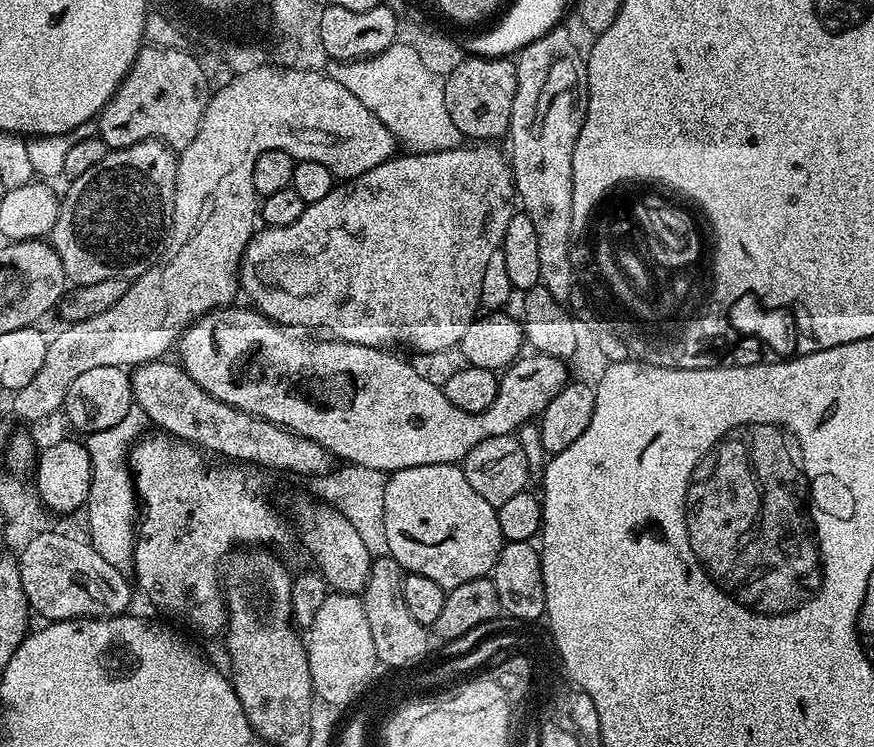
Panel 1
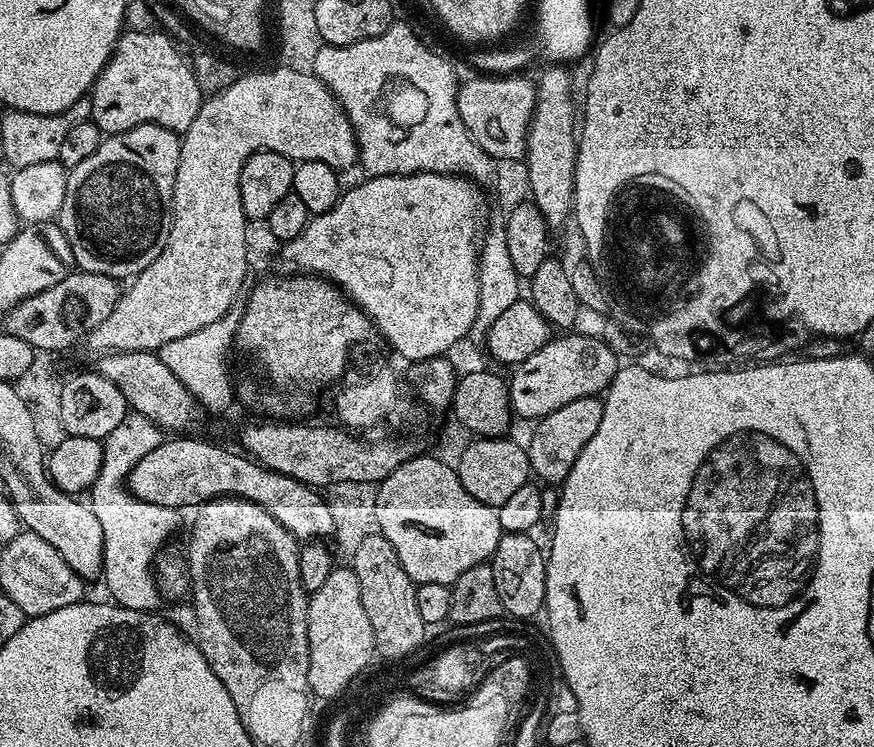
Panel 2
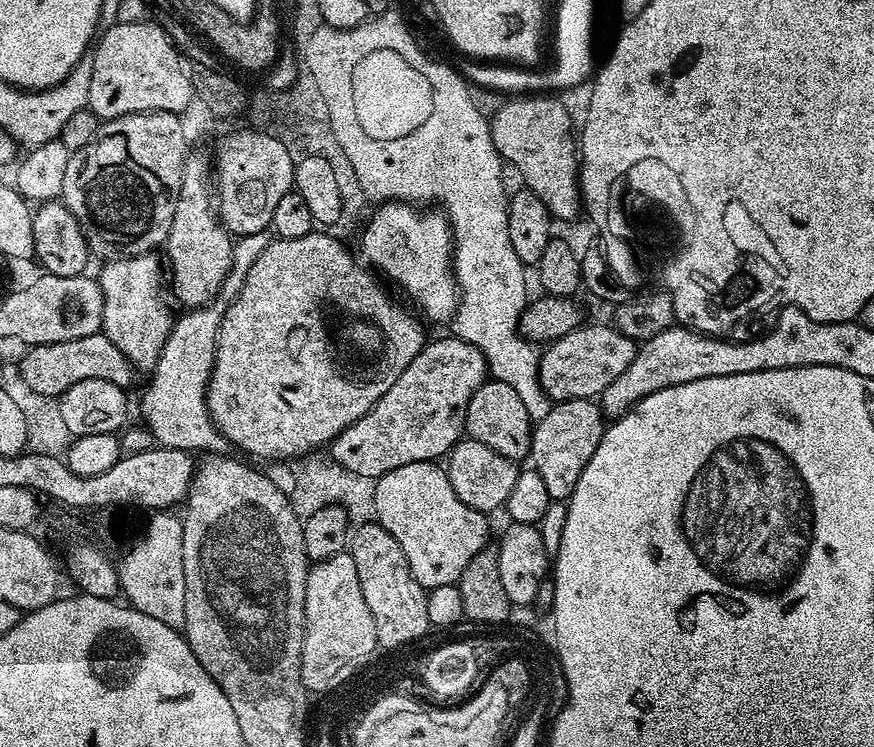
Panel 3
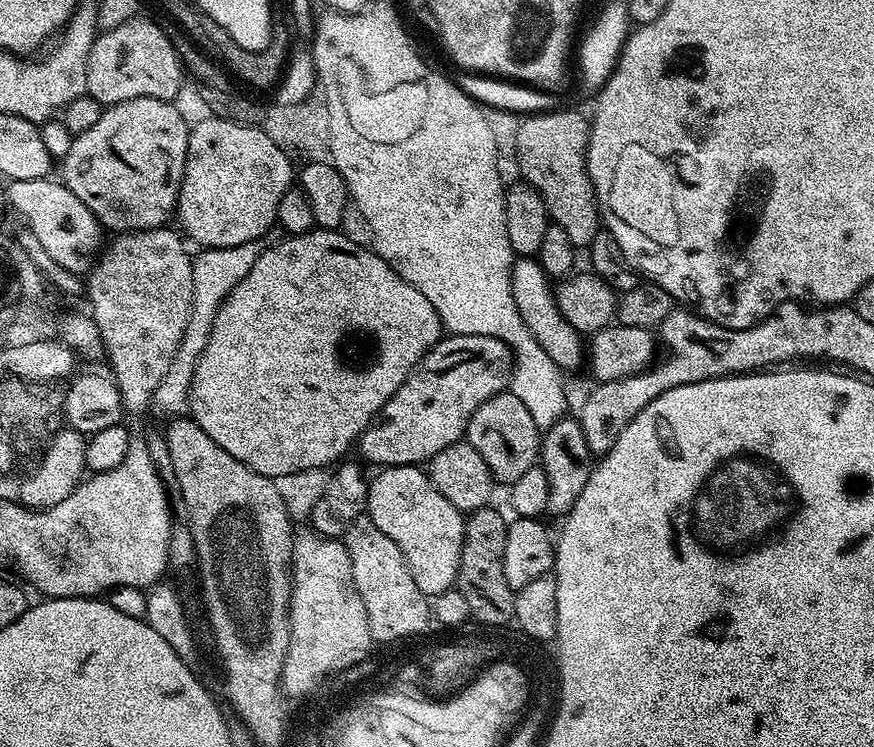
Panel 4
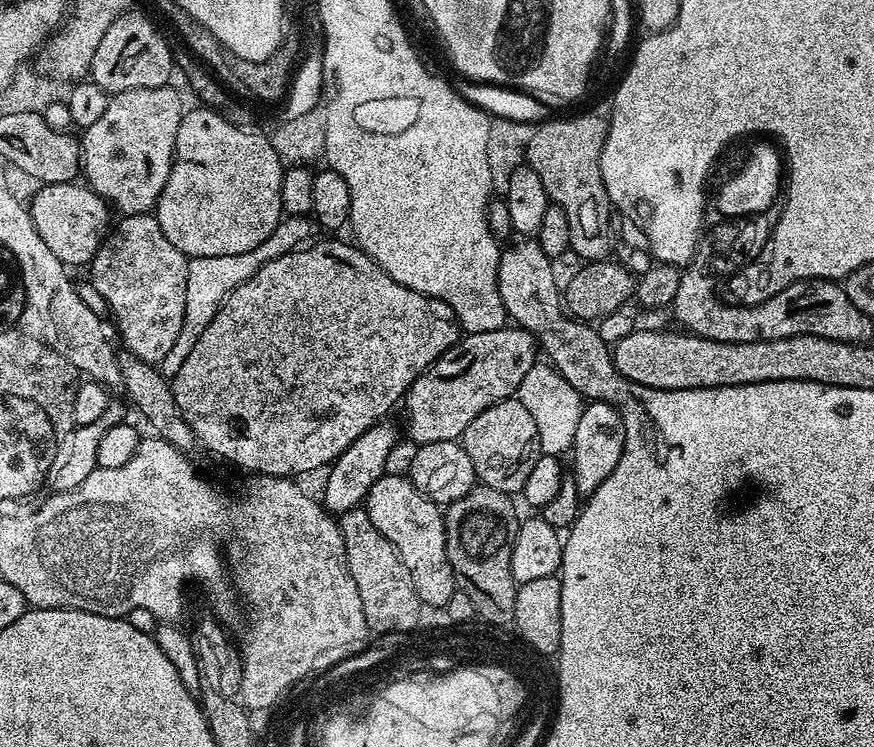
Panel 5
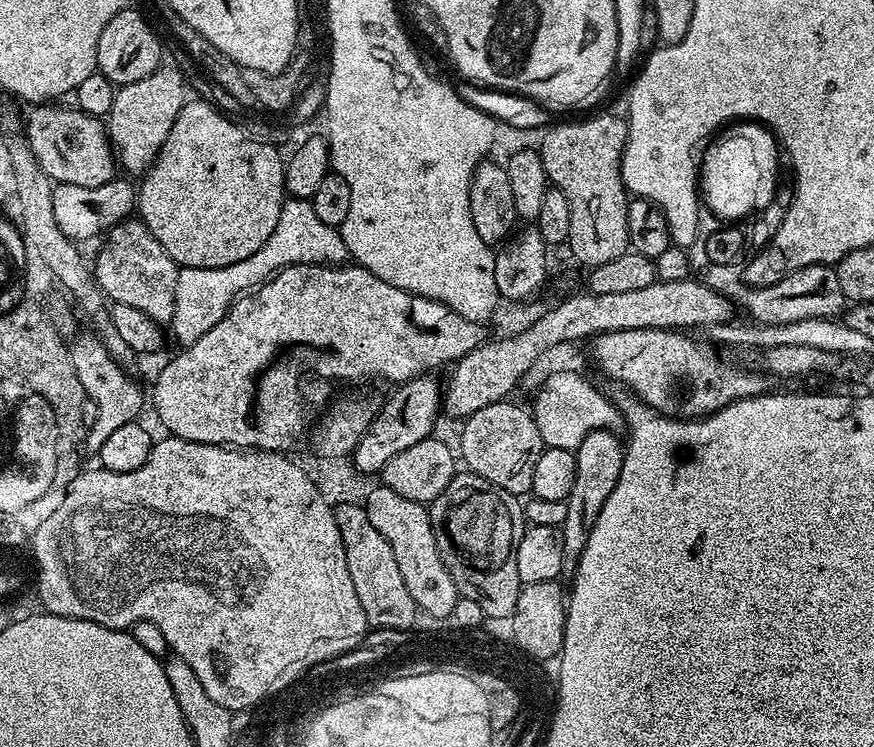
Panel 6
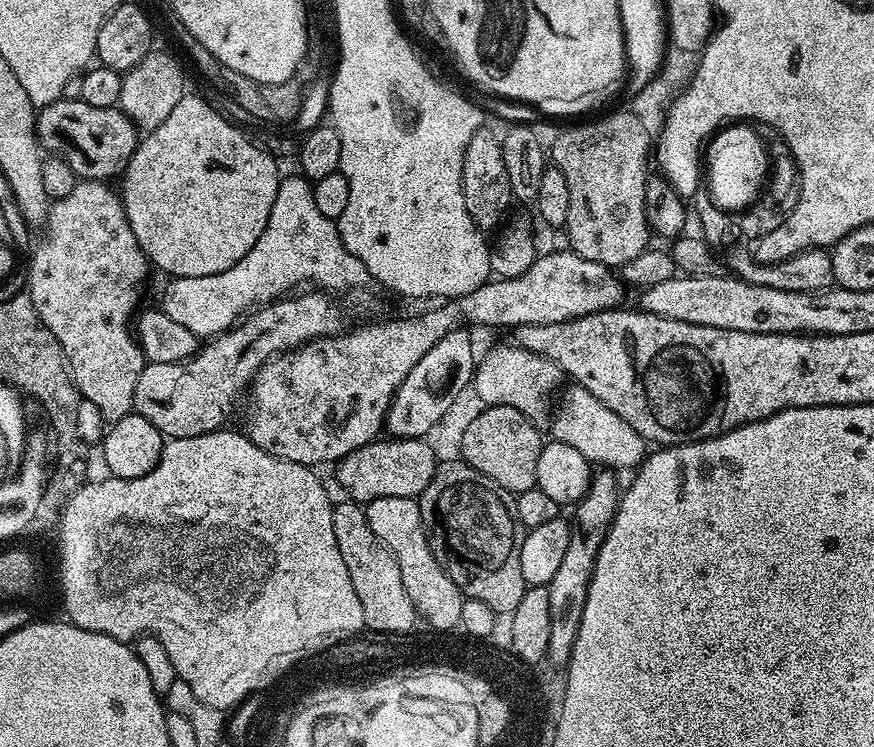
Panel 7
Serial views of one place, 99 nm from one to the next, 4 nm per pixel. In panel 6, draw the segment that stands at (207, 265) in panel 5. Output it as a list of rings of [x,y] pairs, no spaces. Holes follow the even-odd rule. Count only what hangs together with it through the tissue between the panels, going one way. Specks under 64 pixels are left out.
[[[295,198],[285,199],[282,210],[278,214],[278,226],[274,226],[274,231],[270,233],[270,238],[266,238],[266,242],[262,242],[262,246],[258,250],[254,250],[254,254],[250,254],[250,258],[242,258],[242,262],[234,262],[234,266],[222,266],[221,268],[180,268],[177,274],[177,286],[174,288],[174,314],[170,323],[170,332],[176,335],[177,345],[187,346],[198,342],[198,338],[202,338],[202,334],[206,334],[206,330],[214,330],[214,326],[218,326],[218,322],[222,322],[222,318],[227,314],[229,306],[238,299],[241,294],[251,292],[254,288],[259,288],[261,284],[265,283],[273,276],[273,274],[280,271],[281,268],[289,268],[295,264],[331,264],[339,266],[349,259],[346,246],[342,242],[339,231],[334,226],[326,226],[326,222],[321,222],[318,214],[314,214],[314,206],[311,200],[297,200]]]

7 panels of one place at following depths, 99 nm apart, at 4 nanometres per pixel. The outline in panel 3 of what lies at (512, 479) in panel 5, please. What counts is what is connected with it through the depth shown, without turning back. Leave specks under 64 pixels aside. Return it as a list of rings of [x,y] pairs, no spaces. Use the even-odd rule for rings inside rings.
[[[487,379],[478,390],[474,390],[474,398],[470,398],[470,406],[466,410],[464,431],[471,439],[482,442],[482,446],[490,446],[502,458],[513,462],[527,461],[532,451],[532,430],[534,421],[526,414],[526,405],[517,392],[506,386],[501,380]]]

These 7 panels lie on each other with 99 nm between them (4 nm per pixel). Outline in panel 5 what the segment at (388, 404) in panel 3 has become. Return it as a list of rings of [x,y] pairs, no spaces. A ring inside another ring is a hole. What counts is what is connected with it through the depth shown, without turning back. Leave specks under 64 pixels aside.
[[[505,326],[498,330],[469,332],[461,335],[456,345],[446,349],[428,371],[421,374],[402,401],[408,436],[413,445],[430,442],[459,441],[466,426],[490,406],[515,397],[522,378],[538,363],[535,336],[519,326]]]

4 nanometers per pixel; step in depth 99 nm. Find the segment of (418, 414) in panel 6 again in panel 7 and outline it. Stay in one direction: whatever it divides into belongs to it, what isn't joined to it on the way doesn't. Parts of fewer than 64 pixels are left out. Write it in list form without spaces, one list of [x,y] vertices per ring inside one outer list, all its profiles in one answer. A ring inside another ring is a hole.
[[[461,326],[448,331],[418,360],[418,365],[403,379],[387,410],[385,429],[395,439],[421,439],[449,412],[475,375],[476,357],[471,332]]]

